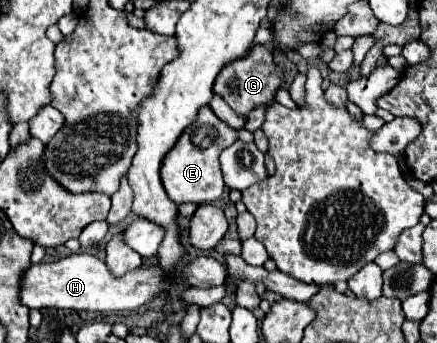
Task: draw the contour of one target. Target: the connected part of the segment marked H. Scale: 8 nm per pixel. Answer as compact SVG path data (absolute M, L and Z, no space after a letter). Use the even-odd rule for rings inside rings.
M76 252L66 258L54 262L38 262L30 264L22 274L20 284L20 300L24 306L34 310L92 310L92 312L122 312L136 310L138 306L150 302L156 294L170 290L170 282L162 280L162 270L158 264L142 266L126 276L112 276L102 260L92 254Z

